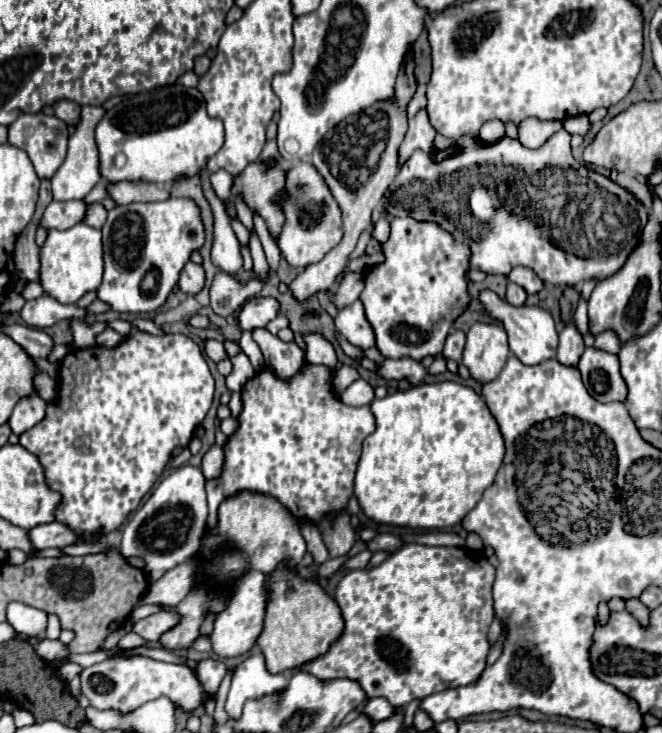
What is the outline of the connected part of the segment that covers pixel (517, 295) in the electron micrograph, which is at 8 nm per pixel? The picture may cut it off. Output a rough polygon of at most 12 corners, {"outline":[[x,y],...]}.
{"outline":[[508,283],[506,301],[524,305],[526,291],[516,283]]}

